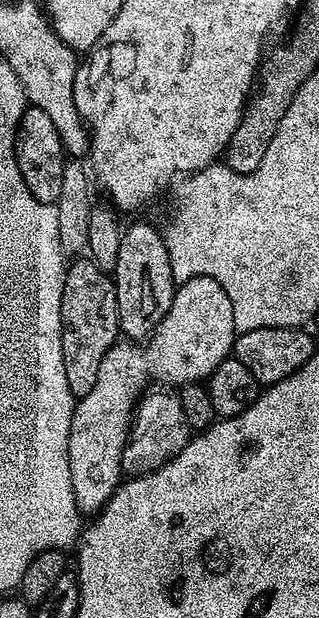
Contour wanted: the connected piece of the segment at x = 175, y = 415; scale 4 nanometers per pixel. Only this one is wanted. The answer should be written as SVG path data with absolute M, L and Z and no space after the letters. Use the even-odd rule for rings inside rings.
M172 391L152 392L145 392L136 402L132 415L132 428L128 430L128 442L122 451L120 464L121 470L128 477L140 477L143 473L153 473L156 469L162 469L171 457L187 447L190 440L186 414L182 412L179 396Z

